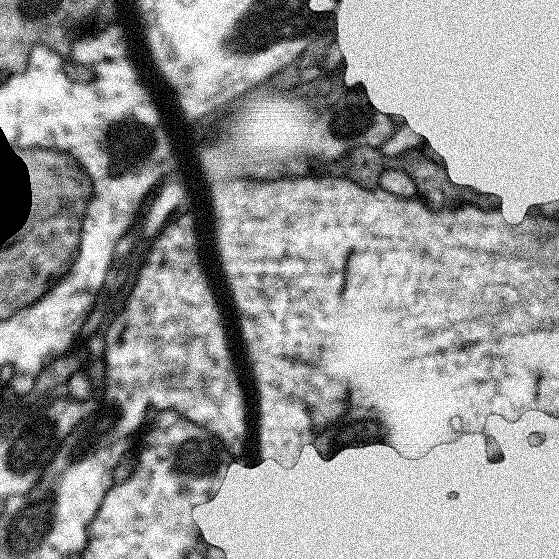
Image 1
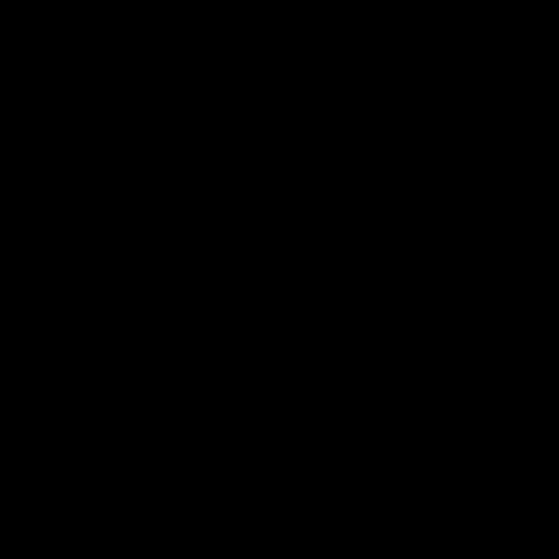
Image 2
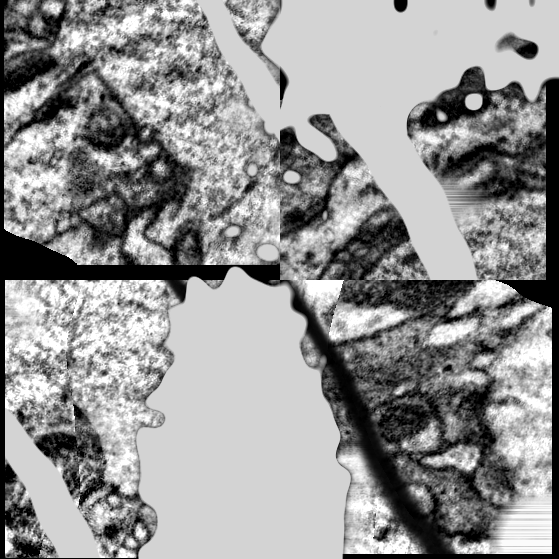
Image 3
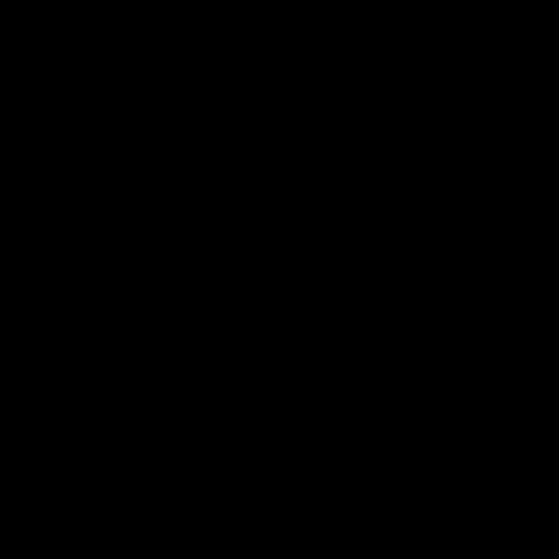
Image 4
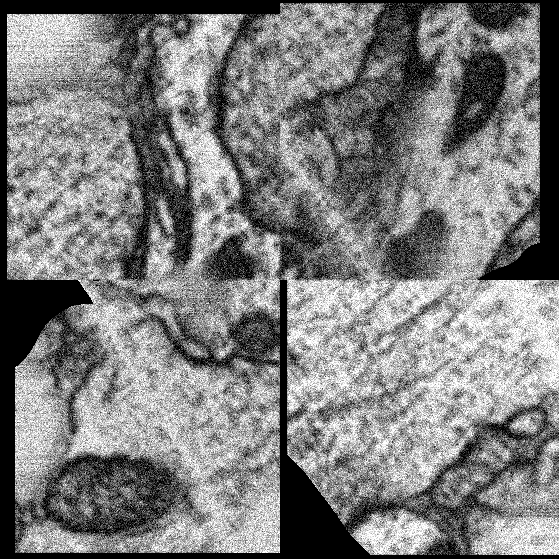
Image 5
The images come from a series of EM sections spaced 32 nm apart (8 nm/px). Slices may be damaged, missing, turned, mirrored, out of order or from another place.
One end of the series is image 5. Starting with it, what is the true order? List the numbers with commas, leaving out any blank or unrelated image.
5, 1, 3

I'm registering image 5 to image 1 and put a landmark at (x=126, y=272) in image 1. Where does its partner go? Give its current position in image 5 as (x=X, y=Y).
(x=153, y=162)

